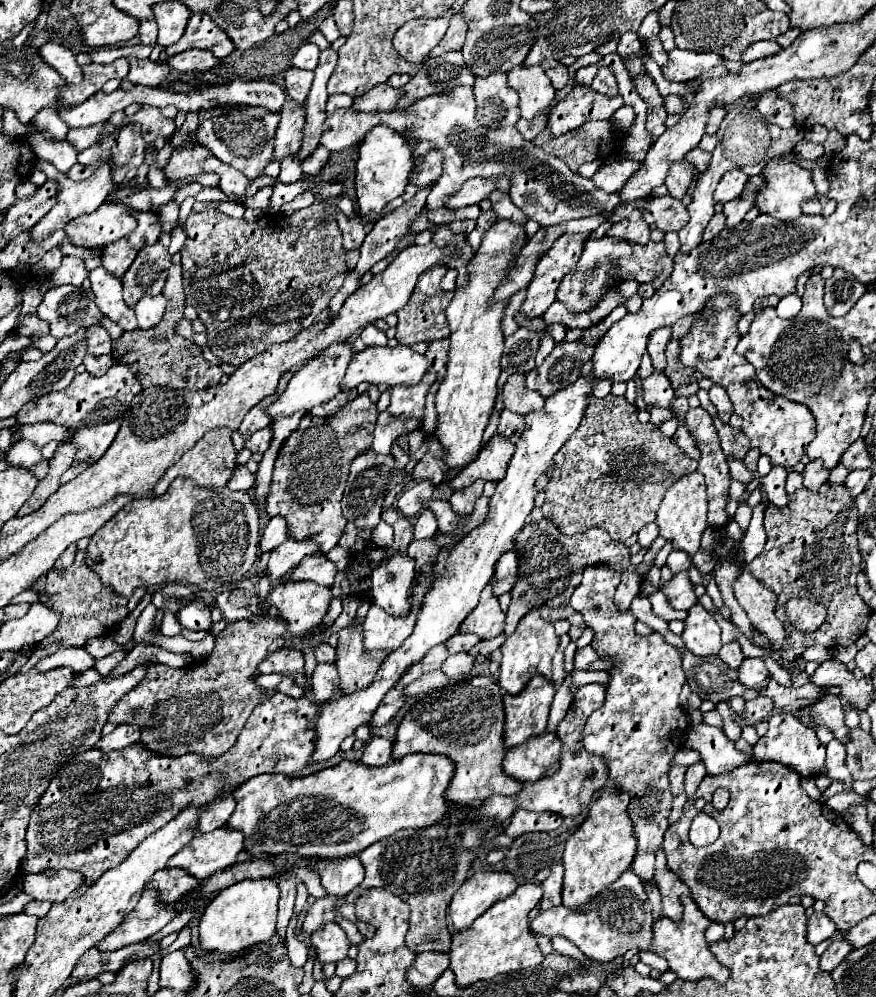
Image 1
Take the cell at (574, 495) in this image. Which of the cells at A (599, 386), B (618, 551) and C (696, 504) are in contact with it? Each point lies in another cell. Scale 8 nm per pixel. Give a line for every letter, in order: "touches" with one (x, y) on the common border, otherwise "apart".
A: touches (602, 397)
B: touches (583, 530)
C: touches (668, 488)

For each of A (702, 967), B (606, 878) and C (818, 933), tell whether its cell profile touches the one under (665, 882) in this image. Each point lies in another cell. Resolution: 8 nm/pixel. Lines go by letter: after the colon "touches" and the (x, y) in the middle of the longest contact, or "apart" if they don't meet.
A: touches (682, 913)
B: apart
C: apart

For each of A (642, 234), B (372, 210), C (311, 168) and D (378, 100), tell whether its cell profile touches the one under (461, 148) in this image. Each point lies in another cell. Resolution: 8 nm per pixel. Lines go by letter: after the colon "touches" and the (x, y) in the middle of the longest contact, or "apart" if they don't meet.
A: touches (630, 213)
B: touches (379, 124)
C: touches (325, 147)
D: touches (374, 110)

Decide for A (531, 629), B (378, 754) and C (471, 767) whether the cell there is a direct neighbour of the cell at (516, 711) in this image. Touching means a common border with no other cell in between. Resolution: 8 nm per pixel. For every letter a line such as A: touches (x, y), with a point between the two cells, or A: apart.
A: touches (526, 684)
B: apart
C: touches (504, 721)

